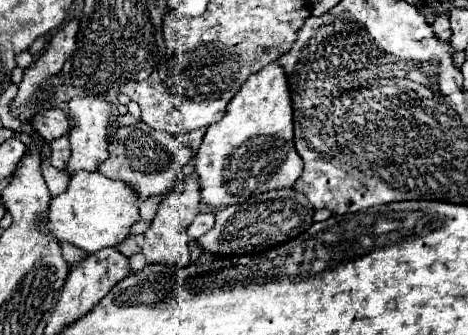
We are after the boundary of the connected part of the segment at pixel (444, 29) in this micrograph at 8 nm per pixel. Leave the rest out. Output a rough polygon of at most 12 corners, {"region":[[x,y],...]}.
{"region":[[438,16],[432,24],[434,34],[440,40],[450,38],[448,16]]}

